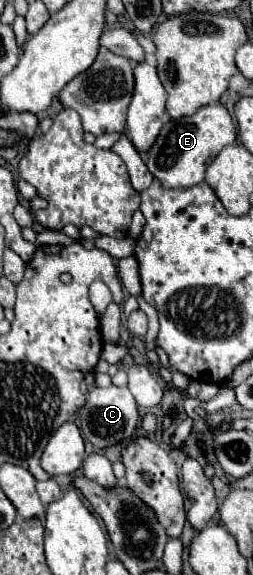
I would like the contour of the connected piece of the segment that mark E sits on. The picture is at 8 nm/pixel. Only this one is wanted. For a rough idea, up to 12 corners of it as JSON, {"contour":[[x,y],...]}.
{"contour":[[221,103],[163,125],[147,151],[167,189],[203,181],[237,129]]}

